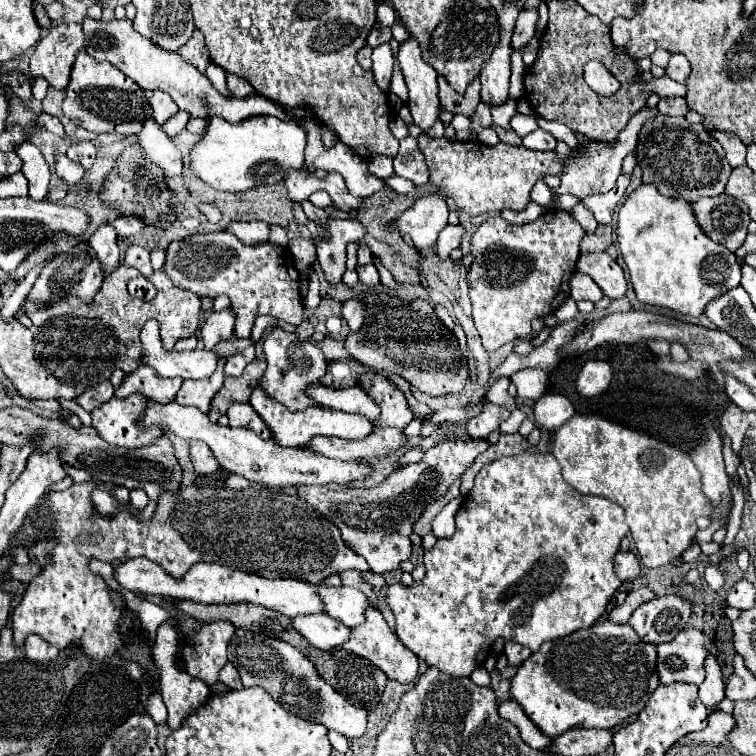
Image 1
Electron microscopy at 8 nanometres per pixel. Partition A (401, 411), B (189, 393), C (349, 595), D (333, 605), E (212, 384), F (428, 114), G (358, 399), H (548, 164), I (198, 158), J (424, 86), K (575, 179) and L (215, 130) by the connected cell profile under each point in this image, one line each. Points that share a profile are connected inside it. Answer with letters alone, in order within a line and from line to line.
A
B E
C D
F J
G
H
I L
K

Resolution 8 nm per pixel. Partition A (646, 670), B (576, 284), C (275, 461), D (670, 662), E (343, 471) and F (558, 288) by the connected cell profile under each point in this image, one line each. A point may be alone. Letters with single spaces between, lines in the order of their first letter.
A
B
C E
D
F

